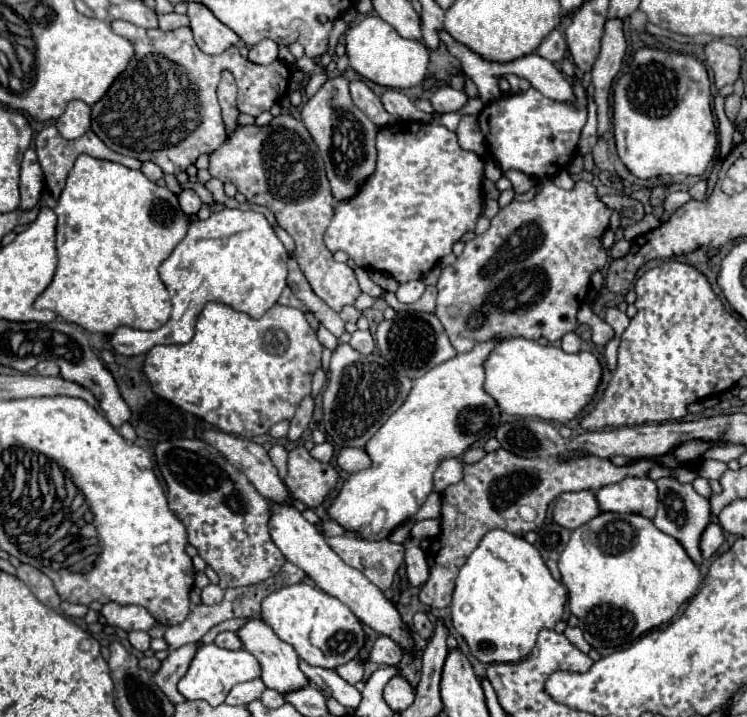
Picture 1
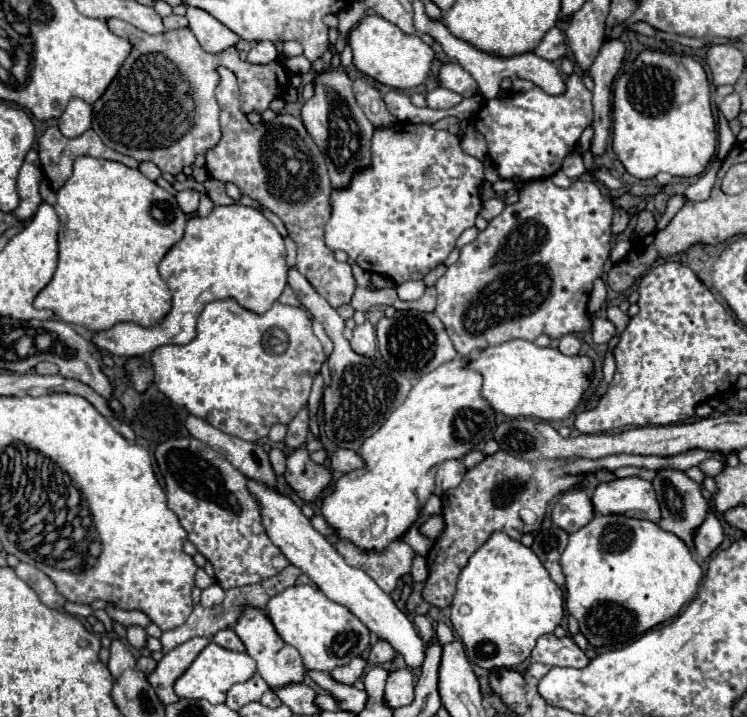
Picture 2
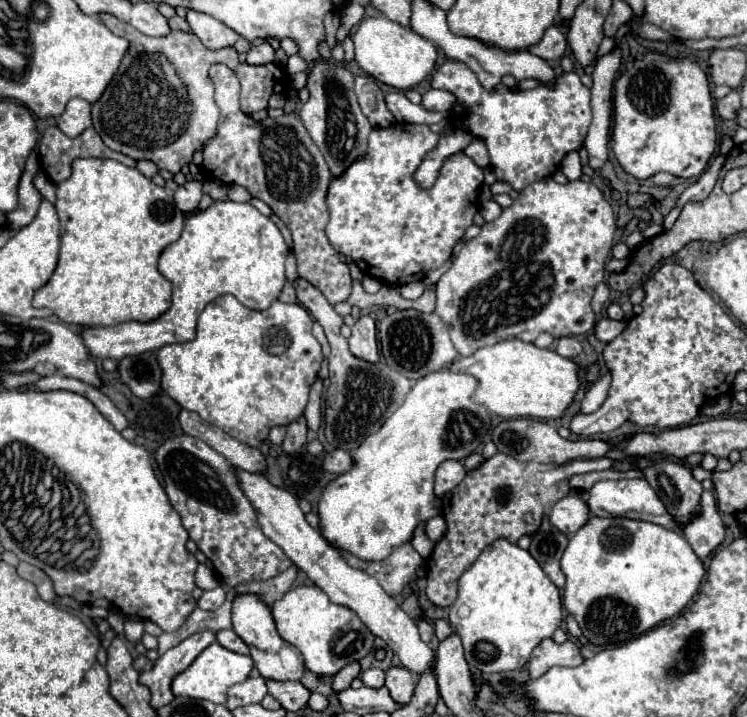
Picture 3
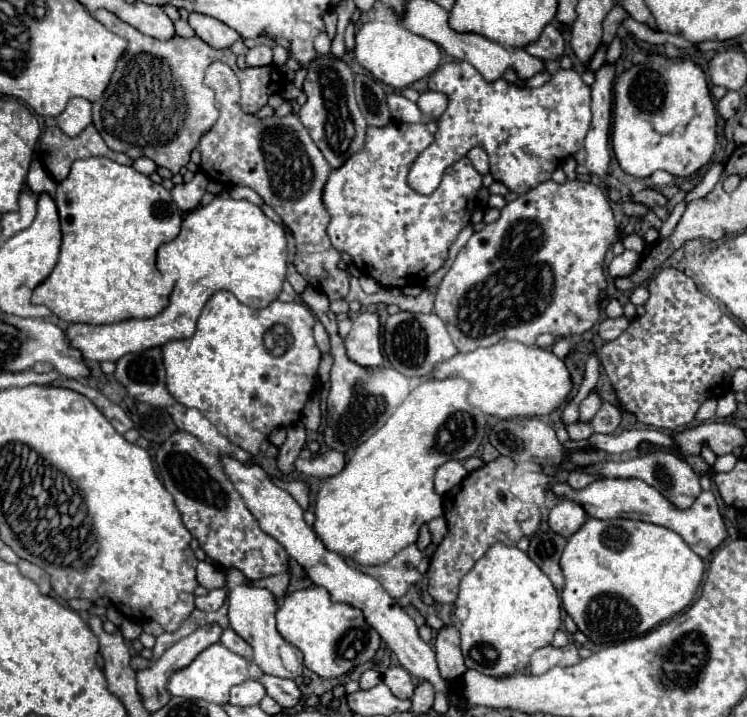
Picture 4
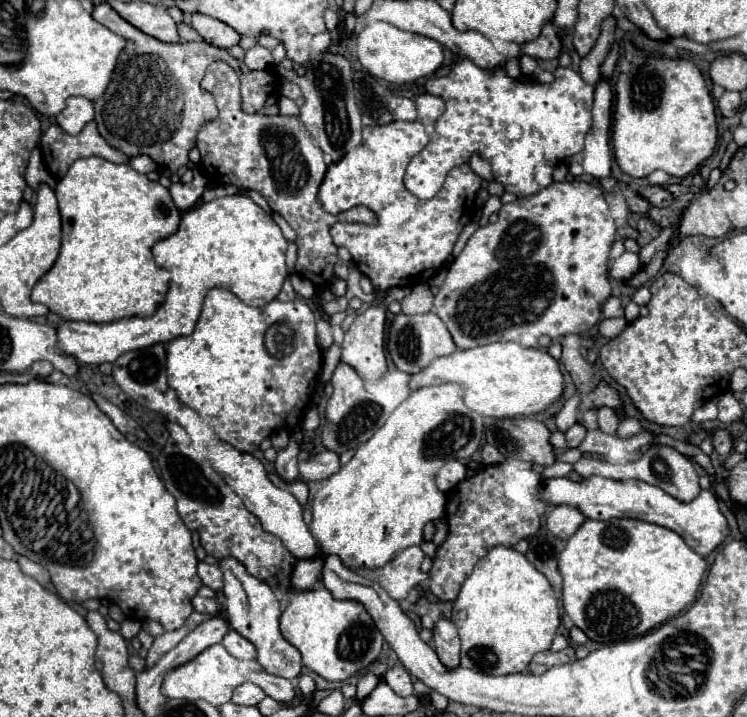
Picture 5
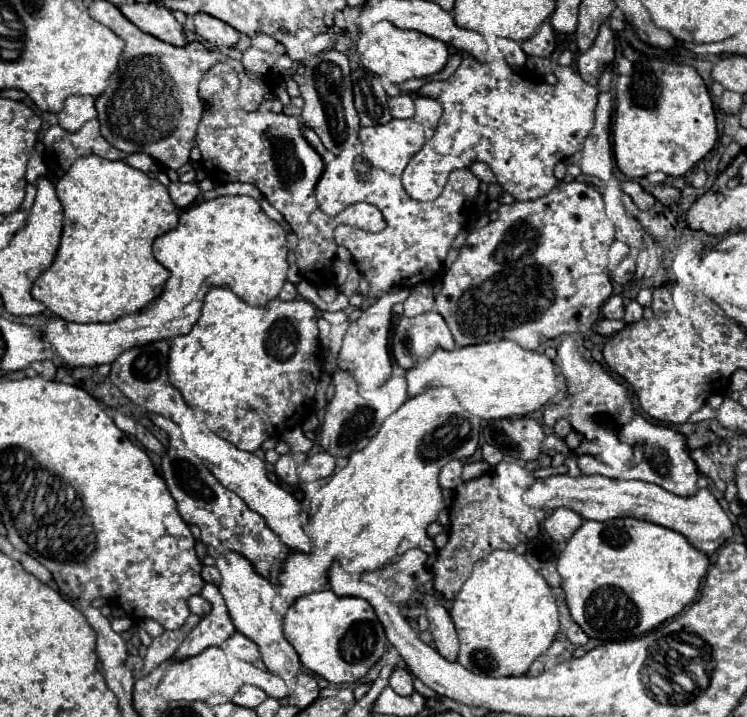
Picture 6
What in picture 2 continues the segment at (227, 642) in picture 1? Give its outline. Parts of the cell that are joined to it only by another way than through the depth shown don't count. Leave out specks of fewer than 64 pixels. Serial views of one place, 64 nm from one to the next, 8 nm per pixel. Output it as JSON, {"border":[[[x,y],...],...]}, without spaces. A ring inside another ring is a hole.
{"border":[[[226,628],[226,630],[220,630],[216,636],[214,636],[214,642],[226,650],[236,650],[236,652],[246,652],[242,640],[236,636],[234,630]]]}

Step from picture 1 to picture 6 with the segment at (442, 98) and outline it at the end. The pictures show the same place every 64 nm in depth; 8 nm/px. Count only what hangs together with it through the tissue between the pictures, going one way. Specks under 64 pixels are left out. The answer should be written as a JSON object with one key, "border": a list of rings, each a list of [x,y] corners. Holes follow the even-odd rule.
{"border":[[[418,94],[414,98],[414,106],[416,106],[416,114],[414,114],[416,122],[420,122],[422,126],[432,126],[432,128],[438,124],[442,116],[442,104],[436,98]]]}

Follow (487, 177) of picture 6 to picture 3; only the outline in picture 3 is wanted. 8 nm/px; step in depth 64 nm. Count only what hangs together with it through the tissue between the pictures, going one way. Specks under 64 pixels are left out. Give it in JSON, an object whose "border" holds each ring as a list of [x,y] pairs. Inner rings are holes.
{"border":[[[476,138],[466,150],[464,150],[464,154],[466,156],[470,156],[480,168],[488,168],[488,150],[486,150],[486,146],[484,146],[484,142],[480,140],[480,138]]]}

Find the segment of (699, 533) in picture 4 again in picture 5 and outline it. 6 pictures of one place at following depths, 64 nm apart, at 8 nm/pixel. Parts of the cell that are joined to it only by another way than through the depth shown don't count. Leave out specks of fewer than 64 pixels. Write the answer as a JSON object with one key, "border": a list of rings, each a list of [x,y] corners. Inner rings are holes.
{"border":[[[590,476],[574,482],[570,478],[550,478],[540,488],[540,500],[548,504],[568,504],[578,508],[586,518],[592,520],[610,520],[610,518],[636,518],[644,522],[652,522],[664,528],[674,530],[684,538],[684,542],[698,552],[700,556],[708,556],[716,546],[720,546],[728,536],[728,522],[722,514],[719,502],[712,490],[702,490],[692,502],[680,502],[668,496],[658,486],[652,486],[642,480],[610,480],[604,476]]]}

